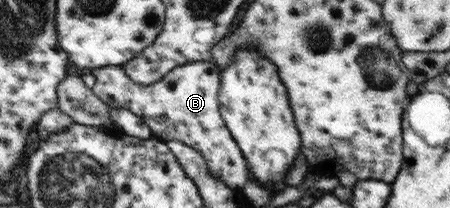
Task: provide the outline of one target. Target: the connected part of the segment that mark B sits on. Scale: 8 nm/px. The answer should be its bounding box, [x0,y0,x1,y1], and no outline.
[93,60,254,192]

